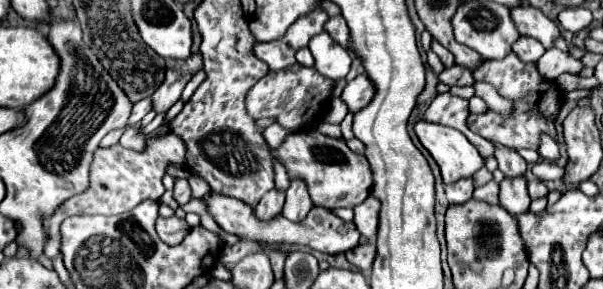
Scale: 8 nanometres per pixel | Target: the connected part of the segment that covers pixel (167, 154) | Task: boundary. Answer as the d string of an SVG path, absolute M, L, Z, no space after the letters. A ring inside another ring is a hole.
M169 131L155 133L153 137L149 137L147 149L141 153L125 149L121 145L113 145L109 149L97 149L93 165L91 165L89 189L81 195L71 197L69 201L65 201L57 209L57 213L45 221L45 231L49 235L49 241L45 245L45 255L51 259L59 255L59 247L61 247L59 227L61 227L61 221L65 221L65 217L73 217L73 215L119 215L119 213L131 211L135 205L139 205L145 199L159 201L159 197L165 191L161 179L165 175L167 165L169 163L185 163L185 157L187 157L185 143L175 133L169 133Z

